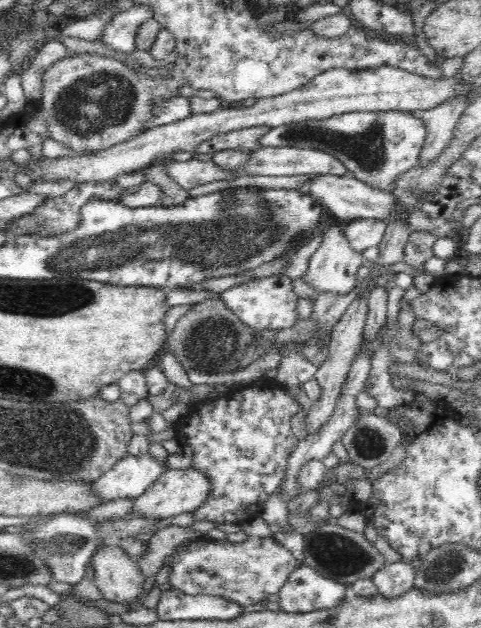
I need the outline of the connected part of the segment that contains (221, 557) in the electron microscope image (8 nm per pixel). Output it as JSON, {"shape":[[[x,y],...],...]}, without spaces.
{"shape":[[[200,536],[197,540],[180,544],[170,556],[166,556],[164,566],[170,568],[168,582],[172,586],[171,588],[180,589],[180,591],[190,595],[207,594],[226,597],[244,607],[261,602],[270,594],[278,593],[282,586],[286,584],[288,576],[296,570],[298,562],[294,554],[273,537],[248,537],[241,543],[232,543],[226,538],[218,541]]]}

